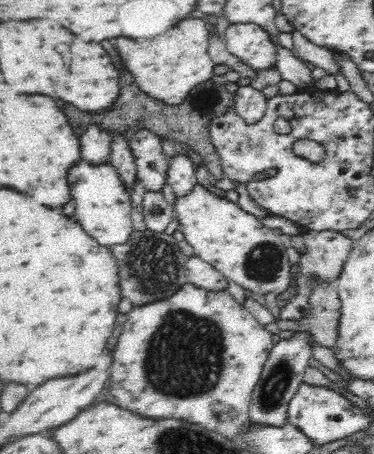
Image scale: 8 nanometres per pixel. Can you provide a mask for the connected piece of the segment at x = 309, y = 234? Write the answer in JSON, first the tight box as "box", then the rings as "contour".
{"box":[280,228,355,321],"contour":[[[322,228],[321,230],[305,229],[303,233],[305,239],[304,253],[300,254],[293,282],[291,283],[294,293],[286,299],[284,307],[280,310],[282,319],[292,319],[292,321],[304,321],[310,315],[314,315],[312,307],[312,293],[320,287],[336,285],[343,275],[344,265],[350,259],[350,253],[354,249],[355,241],[346,235],[344,230],[336,228]]]}

